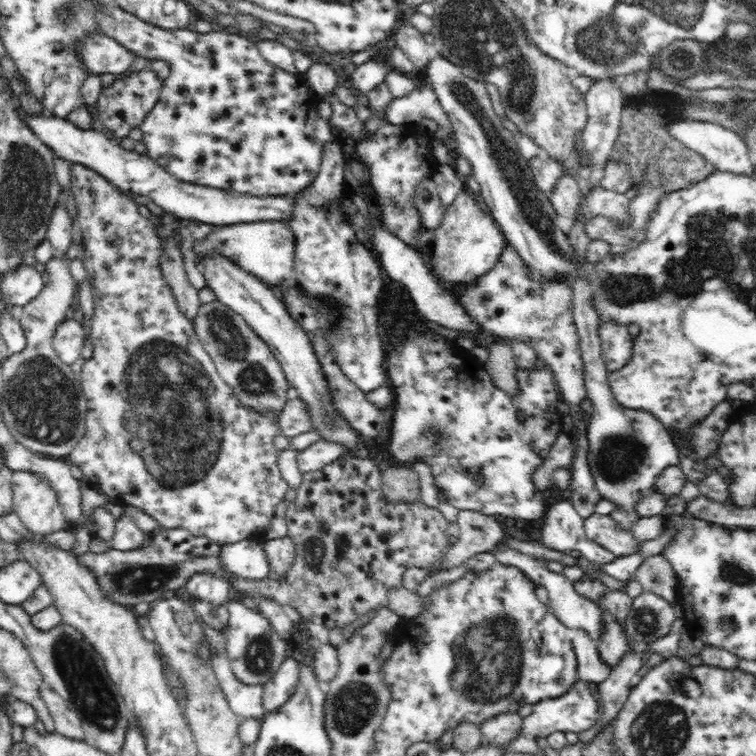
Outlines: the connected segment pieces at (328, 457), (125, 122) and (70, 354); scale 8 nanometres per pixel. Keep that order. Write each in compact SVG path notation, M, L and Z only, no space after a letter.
M320 439L318 442L314 442L314 444L308 446L308 448L298 452L296 456L300 471L306 474L332 464L340 456L344 457L346 454L348 452L344 444Z
M152 69L132 71L131 74L118 77L118 80L107 88L103 88L98 98L99 118L105 127L105 132L118 140L128 137L134 128L146 120L146 114L158 104L161 89L168 83L162 82Z
M73 318L66 319L56 327L52 344L62 362L77 368L81 362L84 340L84 328Z

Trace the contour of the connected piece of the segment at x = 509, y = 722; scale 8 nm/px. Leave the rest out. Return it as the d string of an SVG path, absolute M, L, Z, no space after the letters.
M512 712L498 714L481 724L483 740L486 744L506 747L508 743L520 735L523 718Z

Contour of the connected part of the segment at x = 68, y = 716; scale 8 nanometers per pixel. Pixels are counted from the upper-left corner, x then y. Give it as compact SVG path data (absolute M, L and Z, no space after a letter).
M43 684L40 697L46 704L55 726L55 732L74 740L85 738L80 719L68 708L68 704L48 684Z

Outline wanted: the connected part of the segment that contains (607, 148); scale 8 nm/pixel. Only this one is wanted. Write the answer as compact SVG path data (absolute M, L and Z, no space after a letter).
M603 78L603 80L595 81L590 86L588 93L584 96L585 104L587 105L588 120L586 120L586 128L581 132L581 138L583 139L583 144L589 157L589 164L581 170L578 170L575 174L575 179L578 181L578 186L580 187L580 193L582 193L580 206L586 206L585 194L591 191L593 186L598 185L598 182L605 175L606 164L610 160L614 143L619 135L621 113L626 107L623 98L624 94L621 92L619 82L612 78Z

